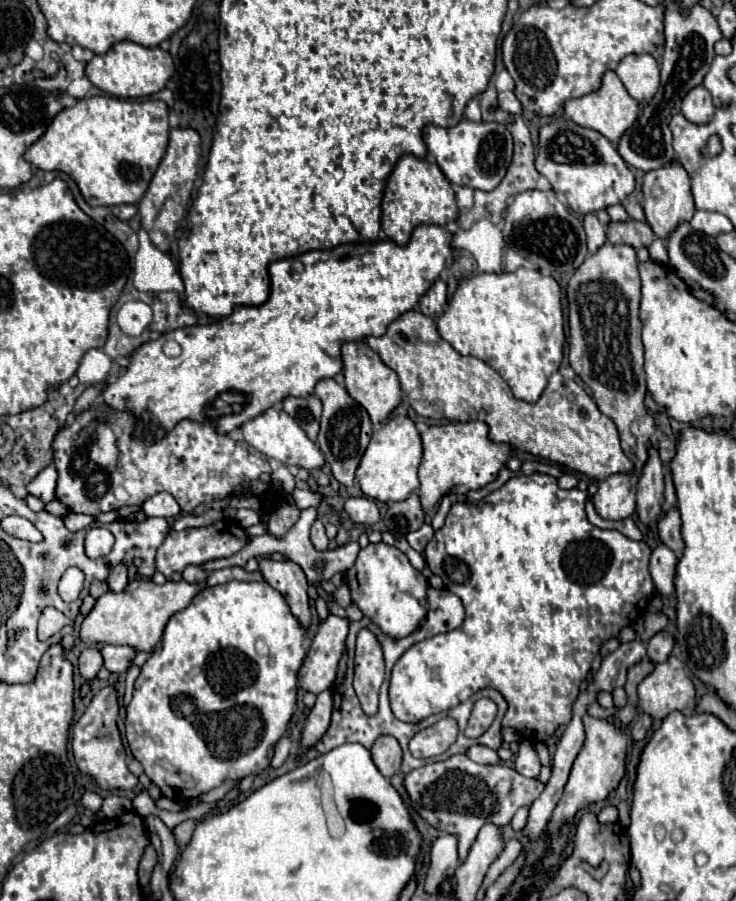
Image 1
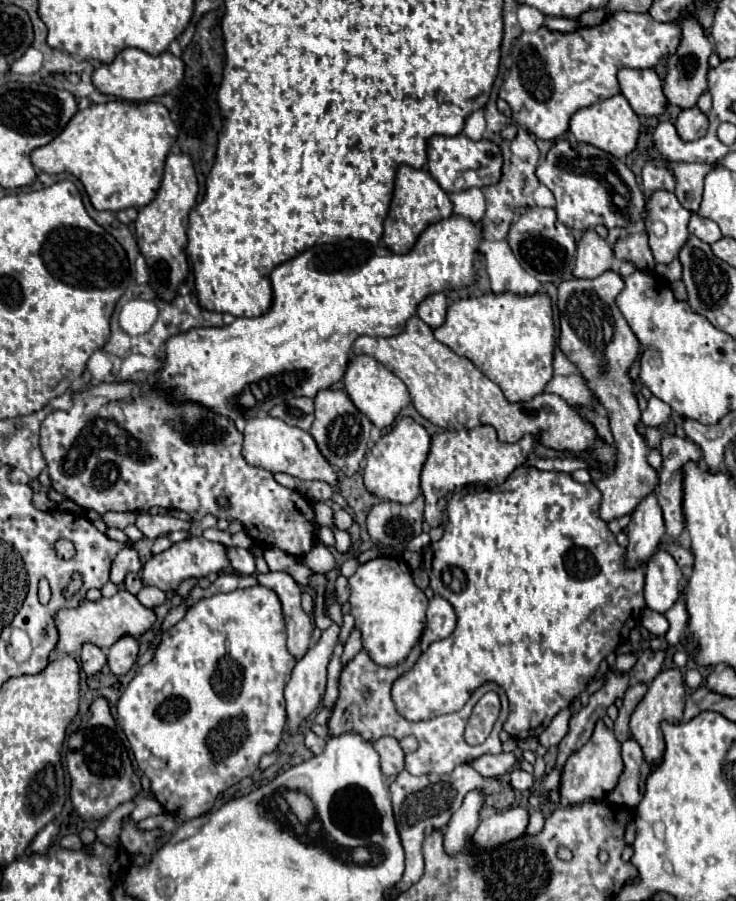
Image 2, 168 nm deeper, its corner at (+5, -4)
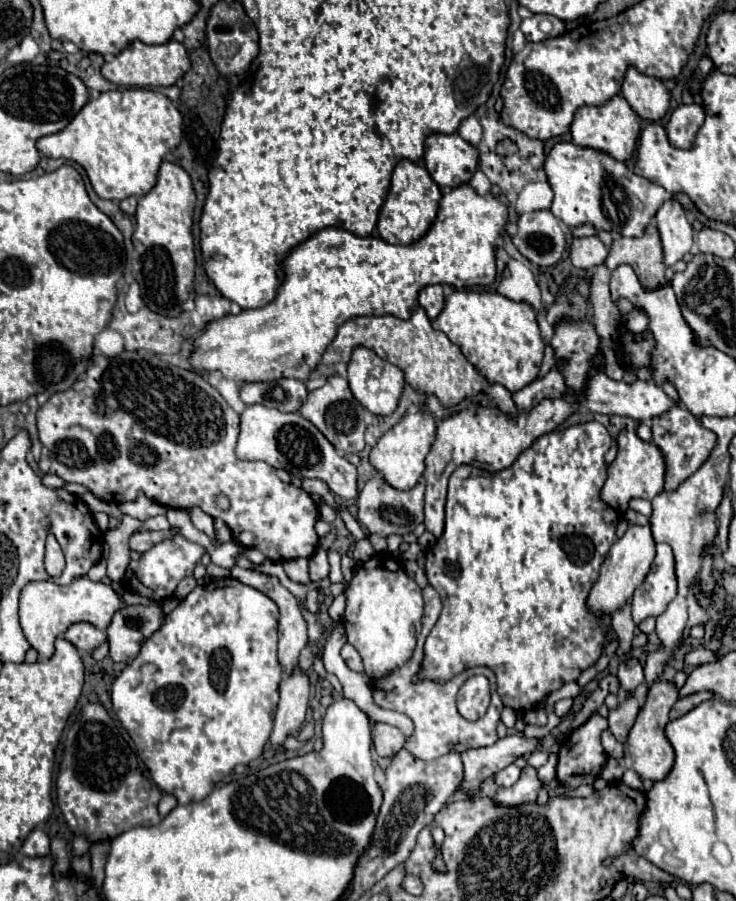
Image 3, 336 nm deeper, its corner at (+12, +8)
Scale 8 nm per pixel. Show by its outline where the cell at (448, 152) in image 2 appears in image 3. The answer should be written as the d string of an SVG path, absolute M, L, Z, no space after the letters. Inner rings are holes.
M433 133L425 139L425 167L439 187L467 183L479 163L477 149L459 133Z

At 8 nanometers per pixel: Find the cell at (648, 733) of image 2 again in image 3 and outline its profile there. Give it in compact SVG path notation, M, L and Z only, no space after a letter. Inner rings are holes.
M661 679L653 681L653 685L649 687L649 695L647 695L643 707L639 709L639 713L635 717L635 723L633 723L633 727L629 731L627 755L623 759L619 759L619 761L617 759L607 759L607 763L605 763L603 771L601 771L601 777L605 781L609 781L609 783L619 781L625 769L633 769L633 771L639 773L641 779L649 779L649 781L659 781L669 773L669 769L673 767L673 757L675 755L673 755L673 747L667 741L663 729L665 729L665 725L669 721L669 711L675 705L677 699L679 699L679 689L675 687L675 683L661 681Z

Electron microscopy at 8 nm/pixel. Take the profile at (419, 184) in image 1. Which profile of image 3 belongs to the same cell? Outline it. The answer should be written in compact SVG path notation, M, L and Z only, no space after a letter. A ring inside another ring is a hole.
M409 159L399 161L395 171L393 171L387 201L379 213L379 221L377 221L379 235L387 243L395 243L395 245L409 245L409 243L417 241L433 223L439 201L441 201L441 189L429 177L429 171L423 165L413 163Z

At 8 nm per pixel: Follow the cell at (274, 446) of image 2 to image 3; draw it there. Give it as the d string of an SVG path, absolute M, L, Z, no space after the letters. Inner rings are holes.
M247 405L241 413L241 433L237 443L237 457L247 461L265 461L275 469L285 469L293 477L323 479L329 489L343 497L357 497L357 469L341 457L323 433L299 413L281 413L263 405Z

